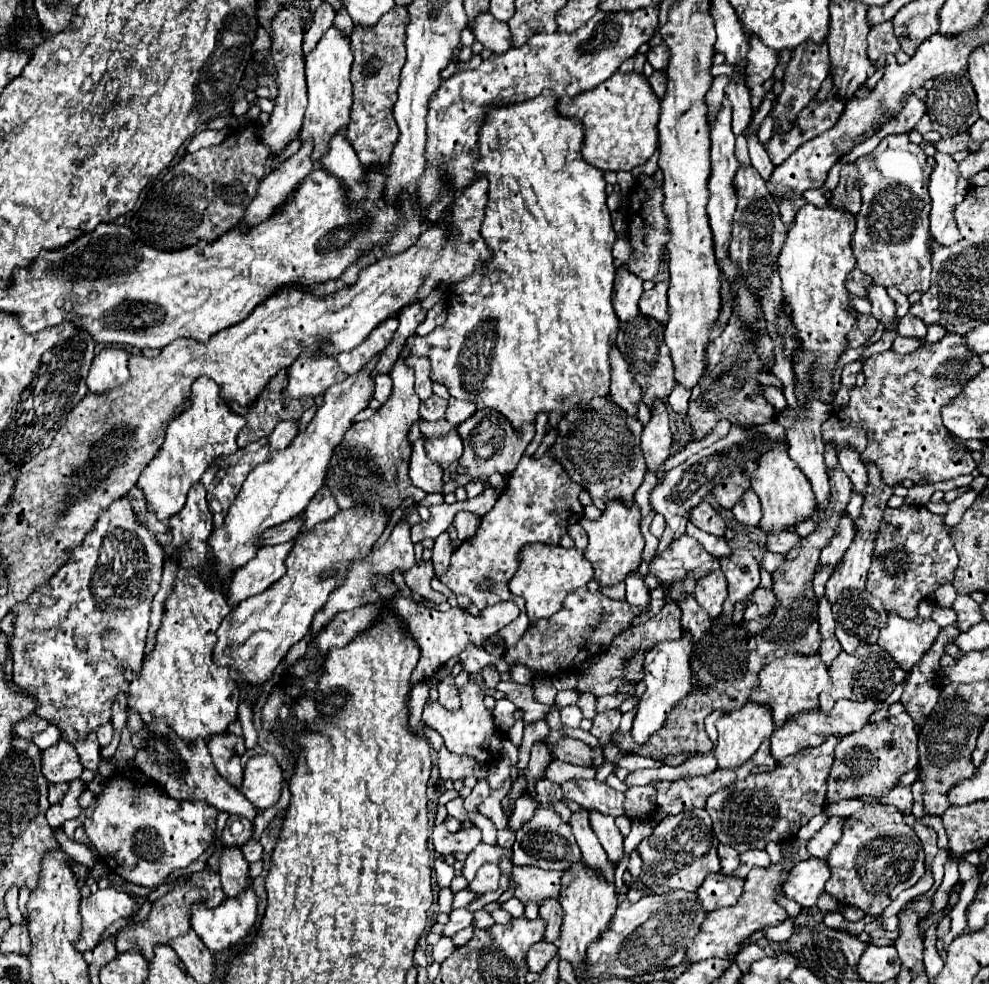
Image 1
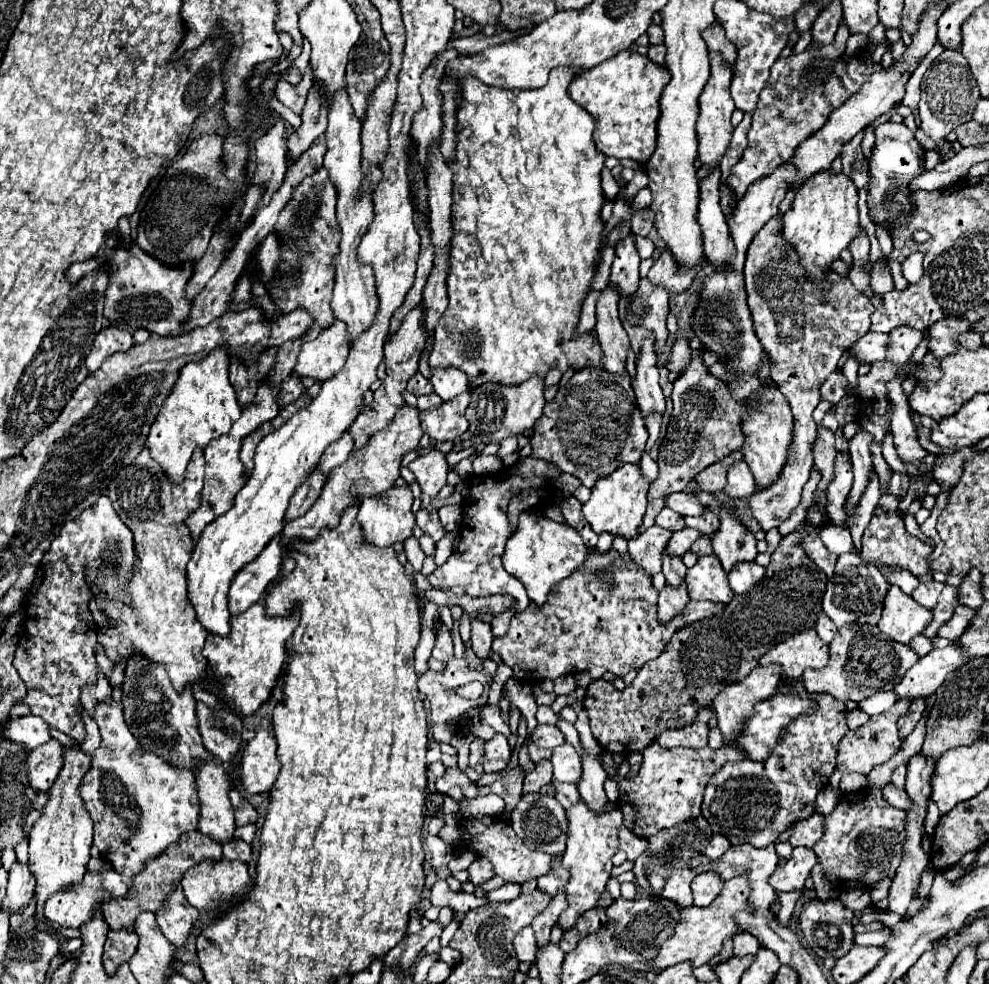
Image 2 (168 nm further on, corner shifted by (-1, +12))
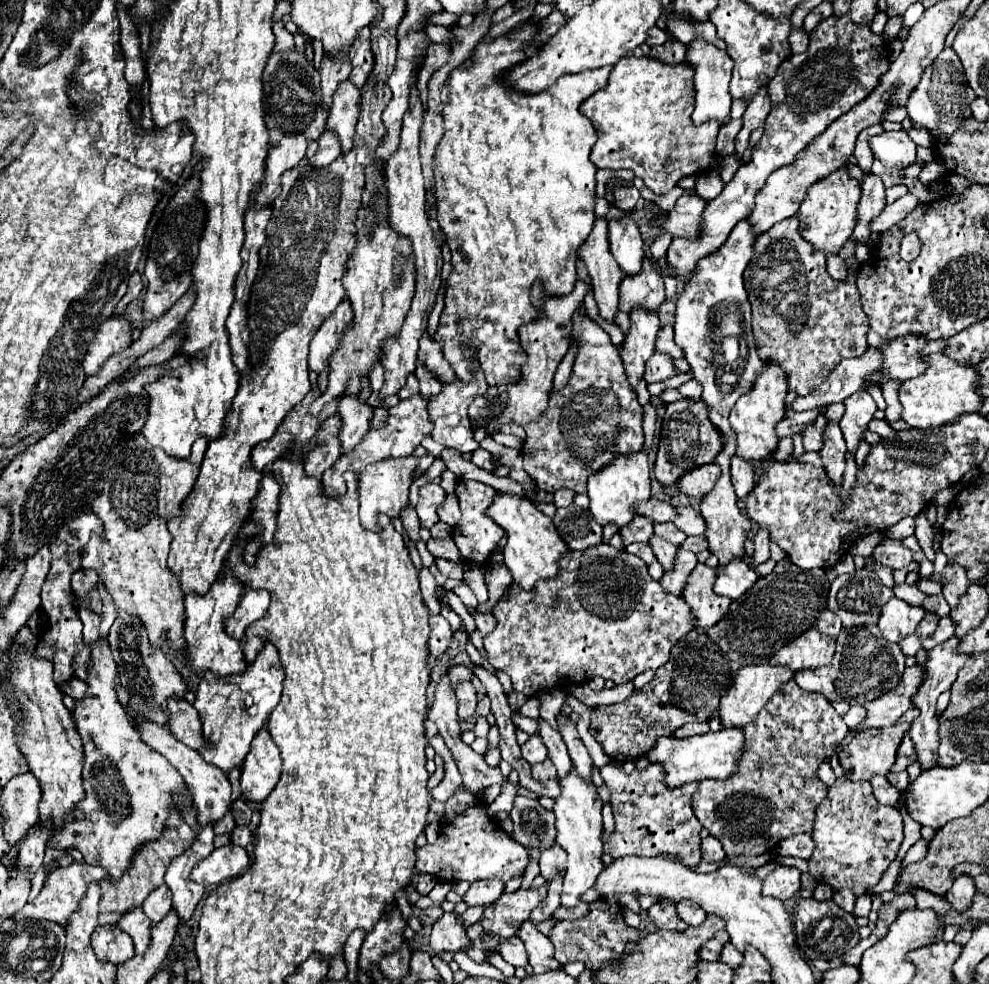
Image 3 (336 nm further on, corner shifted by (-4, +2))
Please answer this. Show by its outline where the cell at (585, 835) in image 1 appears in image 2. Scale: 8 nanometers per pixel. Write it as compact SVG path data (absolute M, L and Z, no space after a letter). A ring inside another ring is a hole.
M553 781L553 785L555 785L555 797L565 809L579 803L581 795L577 791L577 785L567 785L567 783L557 783L557 781Z

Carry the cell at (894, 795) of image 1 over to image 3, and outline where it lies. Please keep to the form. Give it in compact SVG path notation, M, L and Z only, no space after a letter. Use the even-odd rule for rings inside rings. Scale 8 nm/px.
M900 771L900 773L888 773L888 781L892 787L896 787L898 791L904 791L908 785L908 773Z

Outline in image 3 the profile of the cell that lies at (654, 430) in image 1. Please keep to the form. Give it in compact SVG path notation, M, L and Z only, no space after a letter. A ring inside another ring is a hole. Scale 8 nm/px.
M636 309L630 313L630 329L622 341L620 357L632 387L644 379L644 365L654 353L658 329L658 313L646 313L646 309Z

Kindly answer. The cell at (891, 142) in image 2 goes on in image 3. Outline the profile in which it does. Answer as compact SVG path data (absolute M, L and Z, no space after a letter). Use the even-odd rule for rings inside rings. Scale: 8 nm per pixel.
M904 129L888 131L888 133L884 131L882 135L872 137L870 149L872 149L874 157L880 163L884 163L886 167L904 169L910 163L914 163L914 159L916 159L916 145L908 137L908 133L904 133Z

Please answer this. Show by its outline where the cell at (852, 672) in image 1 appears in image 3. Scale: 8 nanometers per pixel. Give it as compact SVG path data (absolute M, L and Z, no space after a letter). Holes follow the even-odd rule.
M876 625L846 627L840 631L840 635L836 639L836 653L834 653L830 665L818 667L818 669L804 669L802 673L794 673L794 681L806 691L822 693L830 701L846 701L850 705L862 705L864 701L874 701L876 697L880 697L882 693L886 693L898 685L898 681L902 679L902 673L904 673L904 659L906 657L902 655L900 647L896 643L886 641Z

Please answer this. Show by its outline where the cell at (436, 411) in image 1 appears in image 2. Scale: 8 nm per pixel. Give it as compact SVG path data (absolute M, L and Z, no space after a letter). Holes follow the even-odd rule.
M415 373L409 383L407 383L407 391L411 391L413 395L431 395L433 393L433 387L431 387L431 381L427 377L423 377L421 373Z

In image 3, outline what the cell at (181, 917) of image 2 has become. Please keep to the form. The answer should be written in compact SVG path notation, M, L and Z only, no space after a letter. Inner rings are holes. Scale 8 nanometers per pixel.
M160 885L158 889L154 889L154 893L150 893L150 897L146 897L146 901L142 903L144 913L150 917L150 921L156 925L158 921L162 921L164 913L170 911L172 903L172 893L166 885Z

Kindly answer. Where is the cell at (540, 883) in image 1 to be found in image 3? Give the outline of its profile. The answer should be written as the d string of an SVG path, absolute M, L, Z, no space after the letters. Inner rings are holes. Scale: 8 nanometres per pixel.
M464 785L444 803L446 811L444 817L440 821L440 835L438 841L434 845L424 845L420 849L416 849L416 869L420 873L428 873L434 875L438 879L444 879L448 883L454 883L456 879L460 881L478 881L478 879L502 879L508 881L512 877L520 877L528 865L528 851L518 845L516 841L510 841L510 837L502 831L502 827L498 823L492 823L492 817L488 817L488 805L484 803L484 799L480 799L478 795L470 793Z

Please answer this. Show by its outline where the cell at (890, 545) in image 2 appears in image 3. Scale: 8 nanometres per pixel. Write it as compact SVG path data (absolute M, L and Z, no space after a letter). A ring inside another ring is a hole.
M884 539L872 553L872 557L882 563L888 565L890 569L904 569L912 563L912 551L906 549L900 541L896 539Z

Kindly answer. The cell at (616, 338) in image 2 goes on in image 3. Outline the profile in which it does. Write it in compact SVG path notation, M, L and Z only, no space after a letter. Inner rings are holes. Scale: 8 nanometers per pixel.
M604 217L594 221L590 237L578 249L578 259L584 261L588 275L592 279L594 299L598 303L600 315L606 321L614 321L618 311L618 285L622 281L622 271L608 247L608 221Z

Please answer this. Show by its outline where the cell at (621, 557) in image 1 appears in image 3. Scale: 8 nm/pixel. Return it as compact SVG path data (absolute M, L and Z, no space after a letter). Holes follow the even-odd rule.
M642 449L632 455L618 455L618 459L610 461L602 473L594 473L588 481L588 497L590 511L600 525L614 523L618 527L628 525L634 519L632 505L634 501L650 499L650 469L648 469L648 453Z

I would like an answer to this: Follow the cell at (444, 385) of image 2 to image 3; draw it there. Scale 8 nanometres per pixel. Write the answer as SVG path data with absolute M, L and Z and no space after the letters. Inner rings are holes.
M422 335L420 341L420 349L418 349L418 359L436 373L438 381L452 381L454 379L454 369L452 365L446 361L446 357L442 357L442 347L428 335Z

